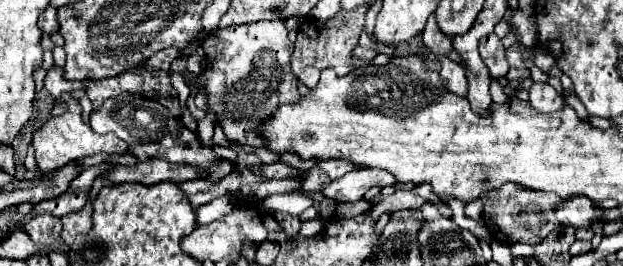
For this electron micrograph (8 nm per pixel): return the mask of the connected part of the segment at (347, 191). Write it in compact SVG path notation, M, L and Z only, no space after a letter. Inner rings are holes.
M361 169L361 171L353 171L353 173L347 173L345 177L337 179L337 181L331 181L329 185L323 187L323 195L325 197L331 197L339 203L345 203L345 201L359 201L363 199L363 195L375 187L375 185L391 185L395 187L399 181L393 173L385 171L385 169Z

